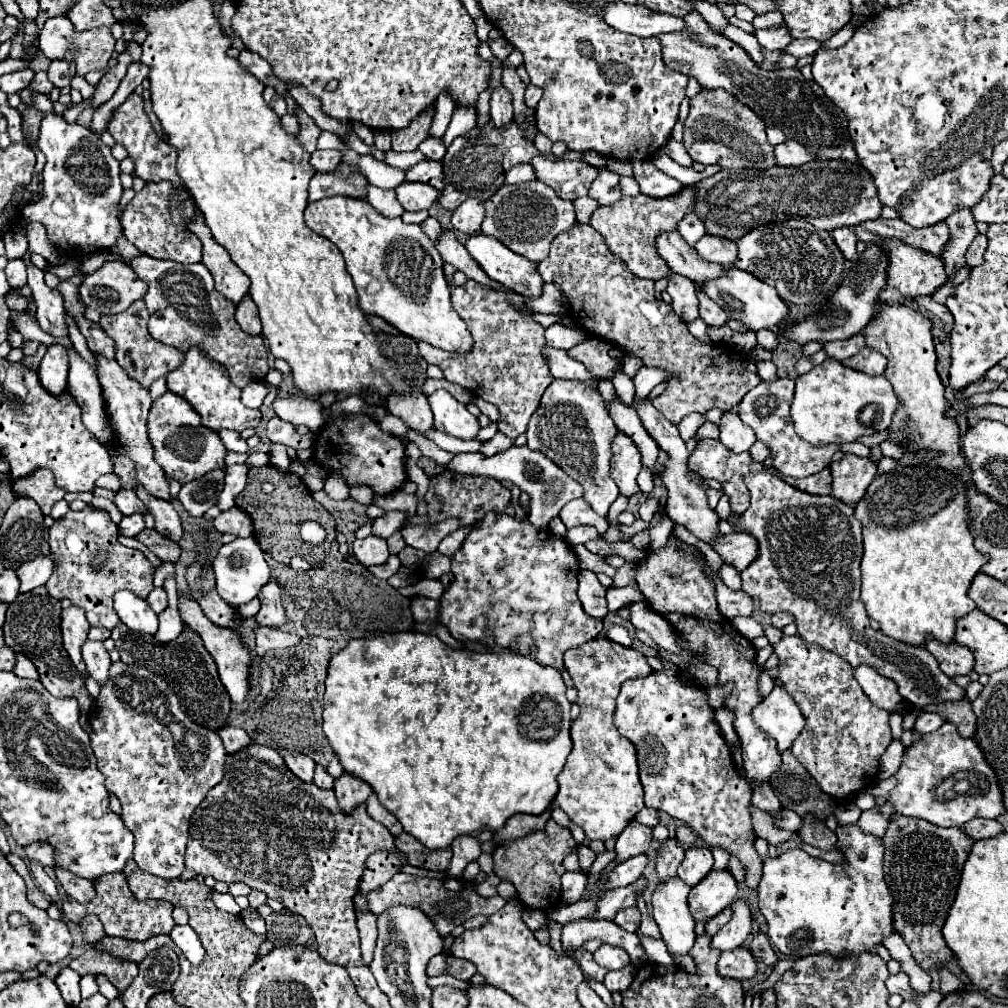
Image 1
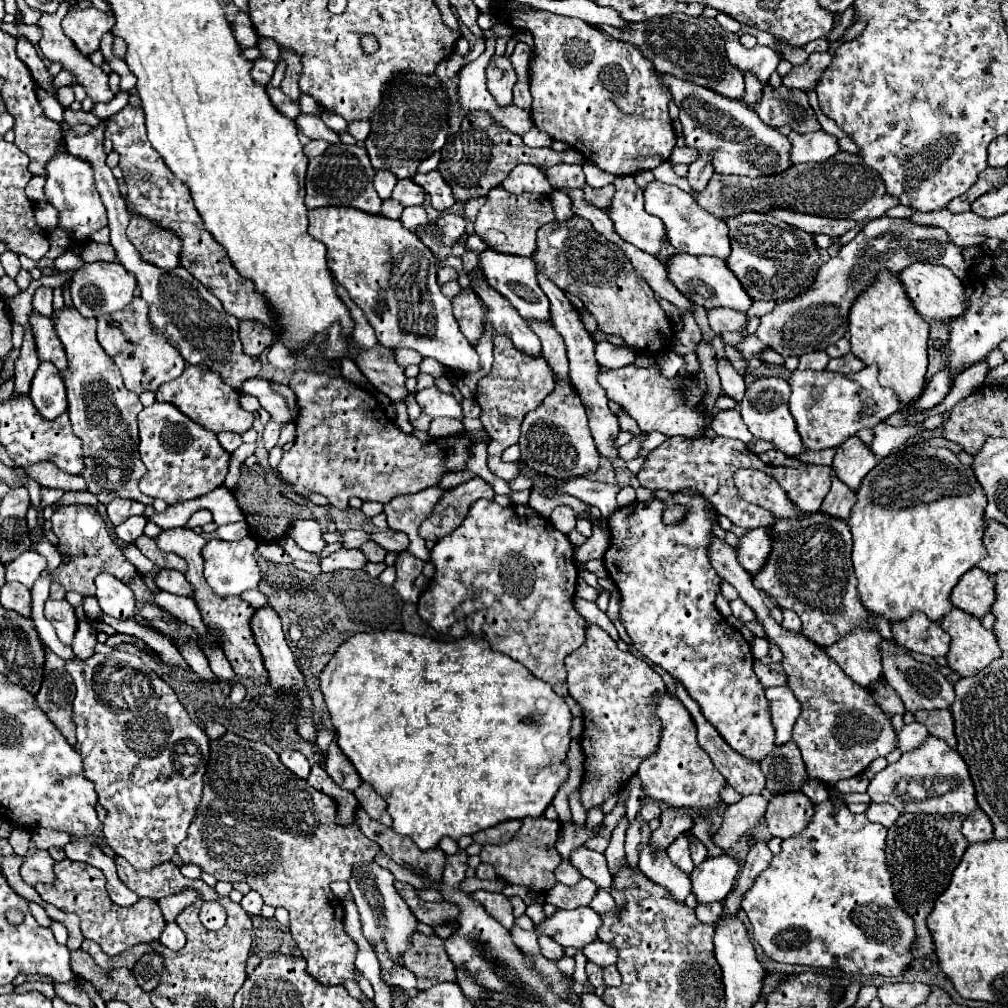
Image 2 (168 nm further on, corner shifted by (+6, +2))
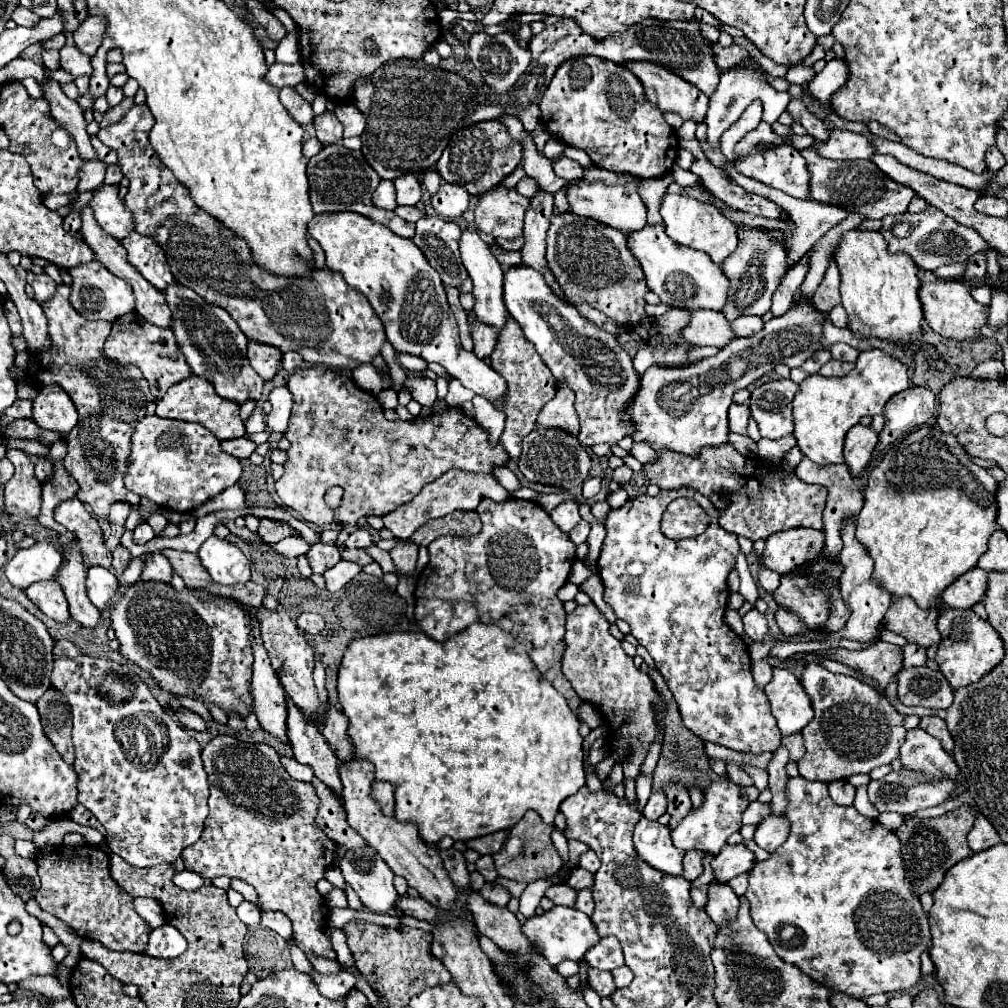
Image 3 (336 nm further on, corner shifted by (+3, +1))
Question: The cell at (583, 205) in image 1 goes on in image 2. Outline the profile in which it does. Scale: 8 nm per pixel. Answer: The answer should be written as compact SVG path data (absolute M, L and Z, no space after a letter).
M587 184L583 190L584 194L586 194L586 202L590 202L592 206L602 208L602 210L608 208L608 204L612 202L612 196L616 194L614 184L608 184L604 188L590 188Z

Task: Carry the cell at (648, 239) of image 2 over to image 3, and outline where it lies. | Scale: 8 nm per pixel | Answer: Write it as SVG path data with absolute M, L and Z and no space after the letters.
M579 179L579 181L565 185L565 195L569 201L571 213L591 217L603 225L619 229L625 235L635 231L635 229L641 229L647 223L647 207L643 205L643 201L637 193L637 187L633 183L629 183L629 185L607 185L603 181Z

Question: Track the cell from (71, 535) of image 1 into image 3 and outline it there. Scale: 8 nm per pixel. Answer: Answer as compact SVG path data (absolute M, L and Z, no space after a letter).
M79 499L63 501L61 505L57 505L55 521L77 537L83 547L83 559L87 569L93 565L111 567L111 553L103 545L103 531L97 525L97 519L87 513L85 505Z

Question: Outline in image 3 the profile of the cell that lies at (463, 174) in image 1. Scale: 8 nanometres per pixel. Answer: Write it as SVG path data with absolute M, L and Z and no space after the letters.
M481 121L459 129L447 143L441 159L437 161L437 171L443 181L461 185L469 195L483 195L485 191L497 187L523 159L523 147L513 139L501 121Z

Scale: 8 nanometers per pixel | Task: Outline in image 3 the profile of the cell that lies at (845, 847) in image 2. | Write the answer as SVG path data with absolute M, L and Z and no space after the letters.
M795 777L795 779L787 781L785 793L787 793L787 801L789 801L785 813L787 813L787 819L791 821L791 833L789 833L787 841L777 851L773 851L769 855L769 859L757 861L753 871L749 873L749 887L747 887L745 897L751 903L749 913L751 913L753 923L767 935L767 939L773 945L775 953L783 961L793 963L807 977L811 977L813 981L825 985L831 993L847 993L853 999L865 999L869 995L877 995L877 993L903 993L903 991L911 989L919 981L919 975L921 975L919 955L929 949L931 933L929 933L927 913L923 911L923 907L919 903L919 897L915 895L915 889L907 881L905 865L903 865L903 857L901 857L899 837L895 835L895 831L885 829L879 821L857 813L855 807L841 807L841 805L833 803L833 799L827 793L827 783L807 781L803 777Z

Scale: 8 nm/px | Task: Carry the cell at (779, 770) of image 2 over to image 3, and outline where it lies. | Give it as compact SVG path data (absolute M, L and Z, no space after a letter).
M795 733L795 735L791 735L791 737L783 737L781 743L789 749L789 757L791 757L793 761L799 761L799 759L803 757L805 745L803 745L803 735L801 735L801 733Z

